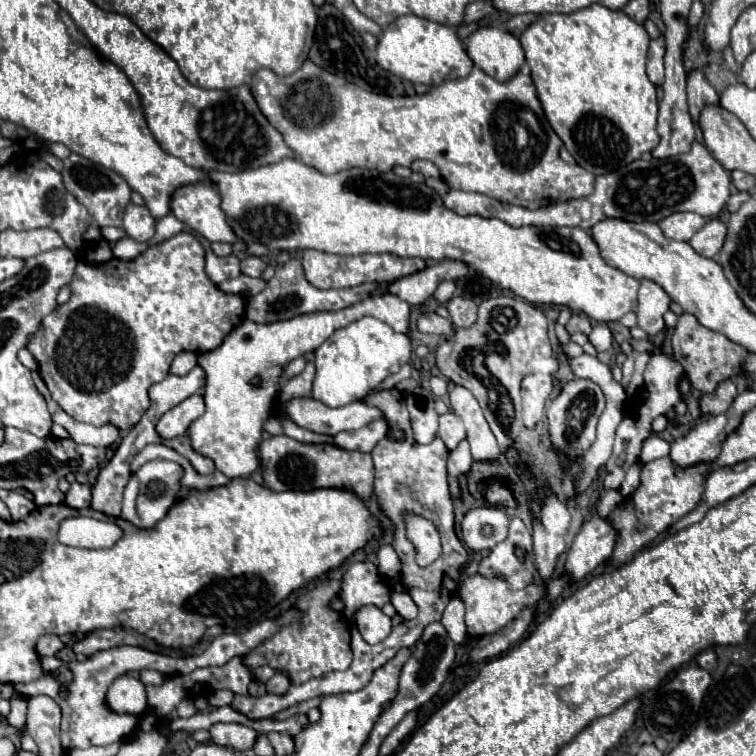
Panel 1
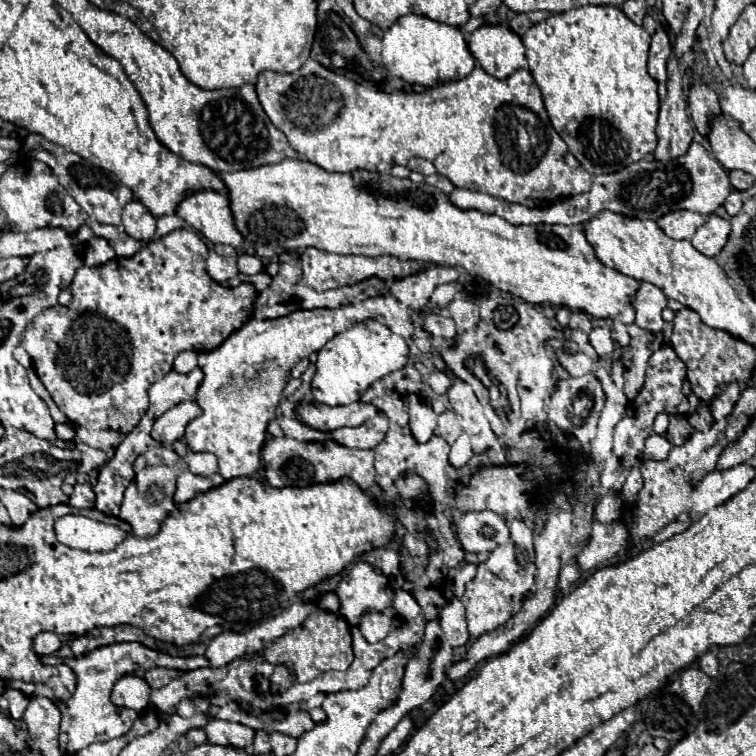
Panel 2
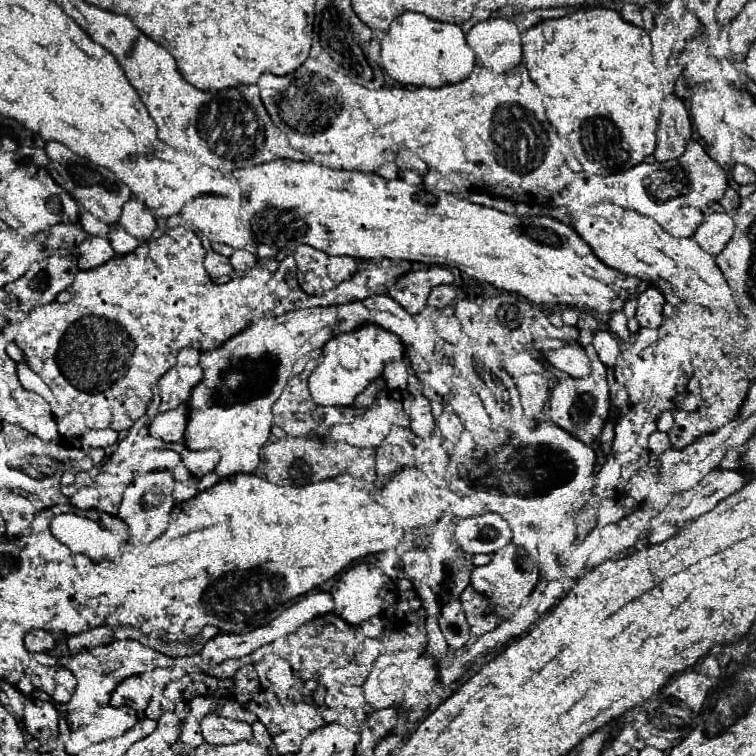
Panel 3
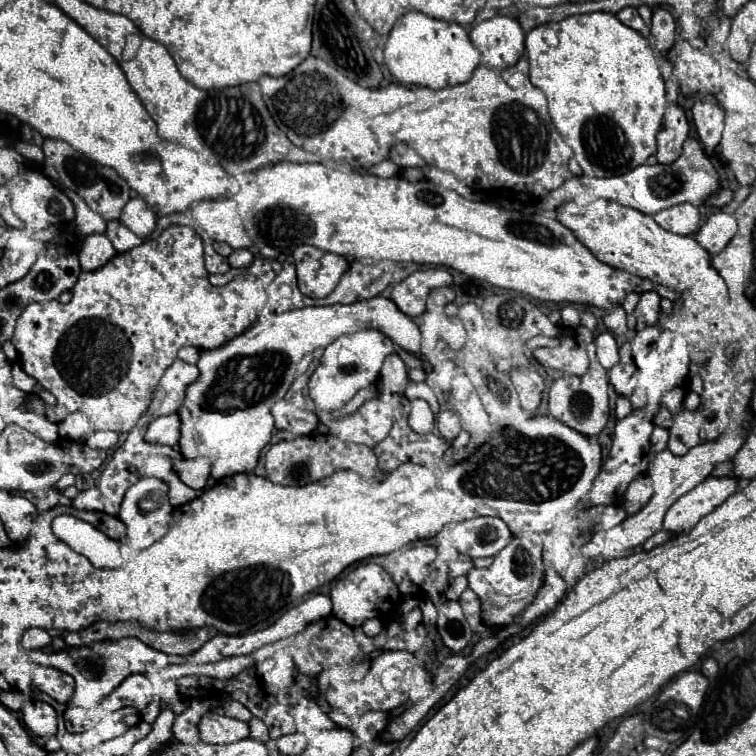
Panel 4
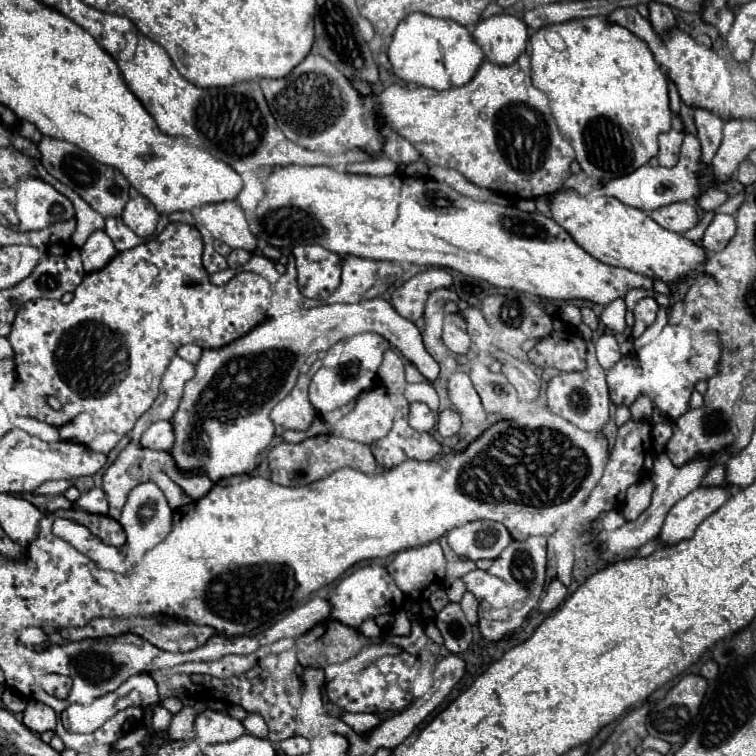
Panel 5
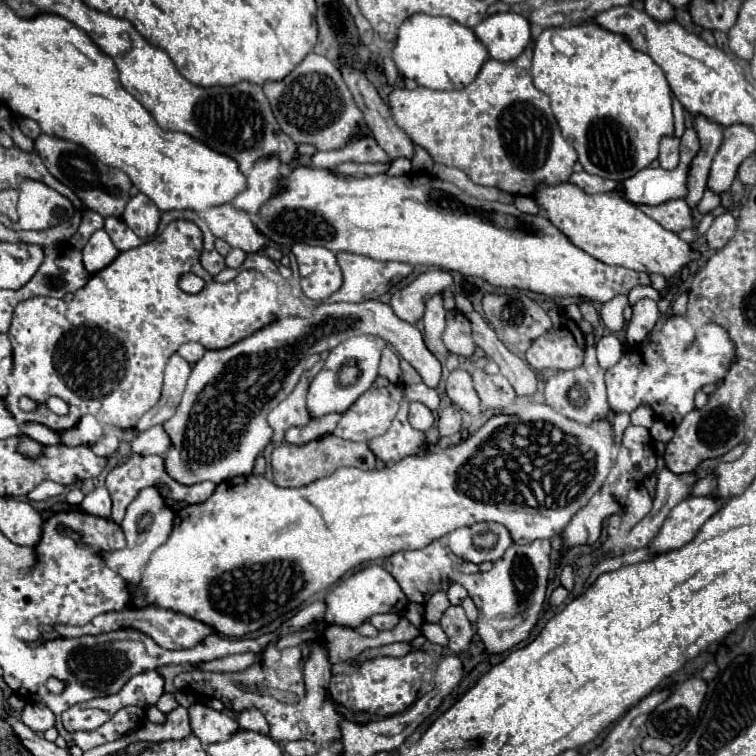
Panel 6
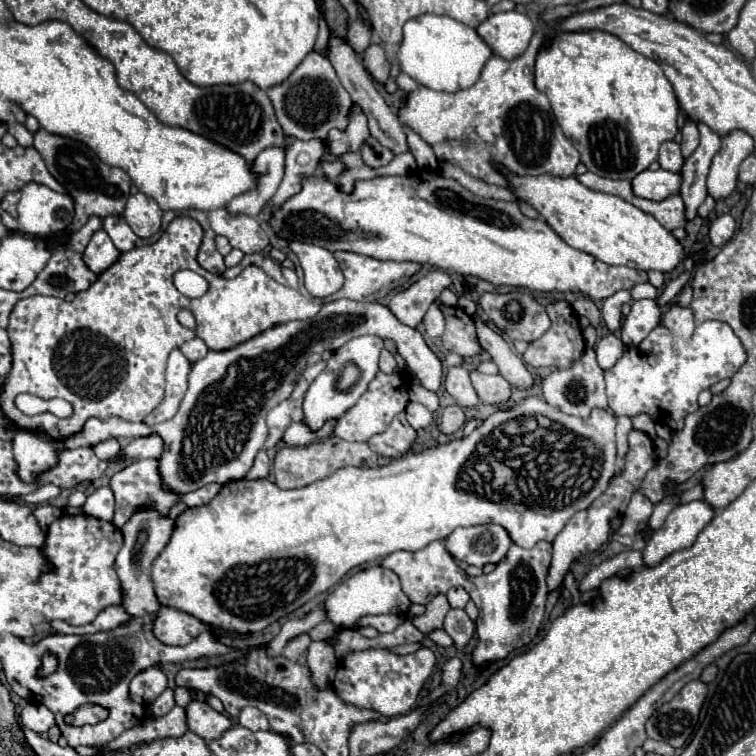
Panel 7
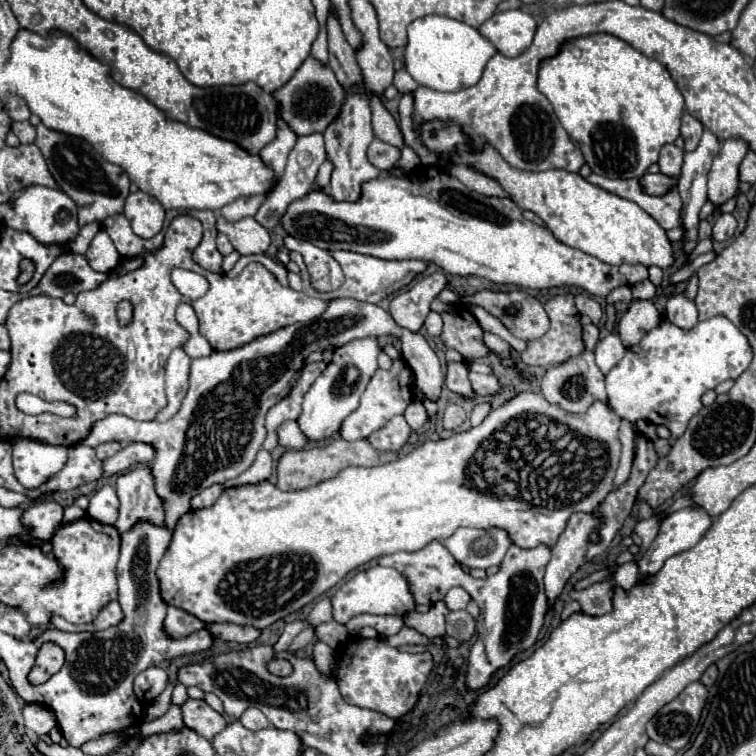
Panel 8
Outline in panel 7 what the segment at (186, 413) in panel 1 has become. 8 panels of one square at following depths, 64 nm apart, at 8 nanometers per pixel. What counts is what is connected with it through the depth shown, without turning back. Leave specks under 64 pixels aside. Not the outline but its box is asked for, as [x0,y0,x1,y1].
[120,436,162,460]

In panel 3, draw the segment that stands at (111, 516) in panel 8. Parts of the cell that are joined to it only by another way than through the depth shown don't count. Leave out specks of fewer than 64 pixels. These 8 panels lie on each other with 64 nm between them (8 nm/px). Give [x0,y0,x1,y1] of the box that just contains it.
[72,488,98,510]

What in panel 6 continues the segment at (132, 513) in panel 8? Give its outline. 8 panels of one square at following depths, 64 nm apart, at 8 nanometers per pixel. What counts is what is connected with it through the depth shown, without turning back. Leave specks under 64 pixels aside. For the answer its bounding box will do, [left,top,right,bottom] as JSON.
[106,454,216,524]

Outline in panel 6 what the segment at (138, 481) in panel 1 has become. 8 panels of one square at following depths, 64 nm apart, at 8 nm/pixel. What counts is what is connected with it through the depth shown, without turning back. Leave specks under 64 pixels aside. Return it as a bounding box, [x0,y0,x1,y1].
[104,488,174,586]

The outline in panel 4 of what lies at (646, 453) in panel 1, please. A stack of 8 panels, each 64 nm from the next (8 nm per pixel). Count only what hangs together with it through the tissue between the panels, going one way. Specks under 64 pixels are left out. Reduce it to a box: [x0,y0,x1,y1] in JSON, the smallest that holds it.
[652,426,670,452]

